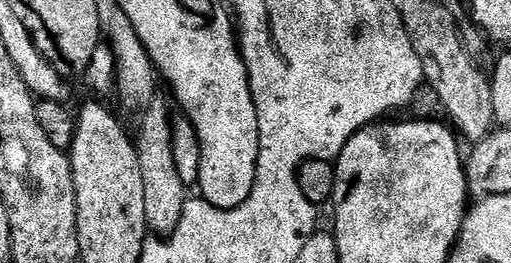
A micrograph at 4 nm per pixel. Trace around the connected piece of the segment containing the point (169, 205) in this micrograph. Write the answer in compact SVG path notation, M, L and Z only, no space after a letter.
M152 104L151 110L147 113L147 118L143 121L143 134L137 137L137 148L139 150L139 162L141 163L141 173L145 179L145 215L148 226L158 234L169 235L181 223L181 211L189 204L189 186L183 182L182 173L175 158L175 135L173 132L172 118L167 118L167 113L161 106Z

